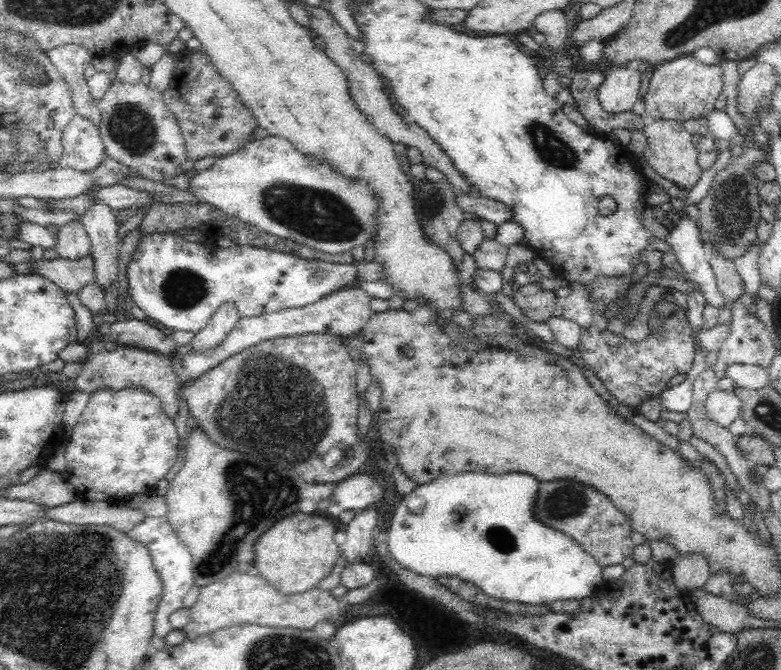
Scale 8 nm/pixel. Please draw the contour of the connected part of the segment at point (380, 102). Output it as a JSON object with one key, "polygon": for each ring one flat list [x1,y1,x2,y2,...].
{"polygon":[[308,5,308,13,311,16,310,26,320,34,320,36,326,42,324,52,326,56,342,70,342,73,346,76,346,81,349,83,349,93,358,110,367,116,367,119,374,125,374,128,385,137,388,137,392,142,400,142,406,147,416,147,420,149,423,154,423,161,430,167,433,166,446,174,447,180,458,190,463,190,466,194,478,195,474,187,454,169,454,165,450,163,450,159,442,152,440,146,436,144,436,141,428,135,428,133,417,124,408,124,406,117,396,113,392,109,390,99,388,95,384,93,384,86,382,80,378,75,378,72,374,69,372,64,364,63,362,57,354,52,351,46,351,39,347,32,341,27,336,19,322,8,315,8]]}

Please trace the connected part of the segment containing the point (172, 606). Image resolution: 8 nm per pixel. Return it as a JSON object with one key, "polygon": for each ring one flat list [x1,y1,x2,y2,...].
{"polygon":[[166,516,159,518,146,517,128,533,132,540,146,546,153,560,154,568,162,579,163,595,154,619,154,633,156,636,160,636,160,638,164,638,173,629,168,622,168,616,172,612,176,612,178,608,183,607,182,600,184,600,184,596,195,584,192,555,181,540,174,535,174,531,172,531,172,527,168,522,169,520]]}

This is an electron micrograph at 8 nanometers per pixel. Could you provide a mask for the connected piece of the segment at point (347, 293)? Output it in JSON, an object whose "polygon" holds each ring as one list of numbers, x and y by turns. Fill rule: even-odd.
{"polygon":[[342,288,339,291,322,297,314,304,308,304,304,308,289,308,278,312,262,313,250,318,241,318,234,325,232,332,224,339,224,342,207,353,183,351,181,354,182,368,186,379,194,379,206,370,214,368,224,359,233,354,242,352,245,348,254,346,264,340,272,340,278,337,298,336,302,334,330,333,336,336,348,336,358,332,370,318,372,296,361,288]]}

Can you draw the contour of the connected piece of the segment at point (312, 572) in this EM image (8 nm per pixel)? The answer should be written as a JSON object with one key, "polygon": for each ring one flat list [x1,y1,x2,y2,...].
{"polygon":[[301,511,295,512,282,520,279,520,270,532,256,542,254,564,262,575,272,586,283,595,295,595,306,592,317,586,318,582,332,574,334,566,338,559,343,556,341,546,336,545,335,542,336,525,329,519,318,514,307,514]]}

